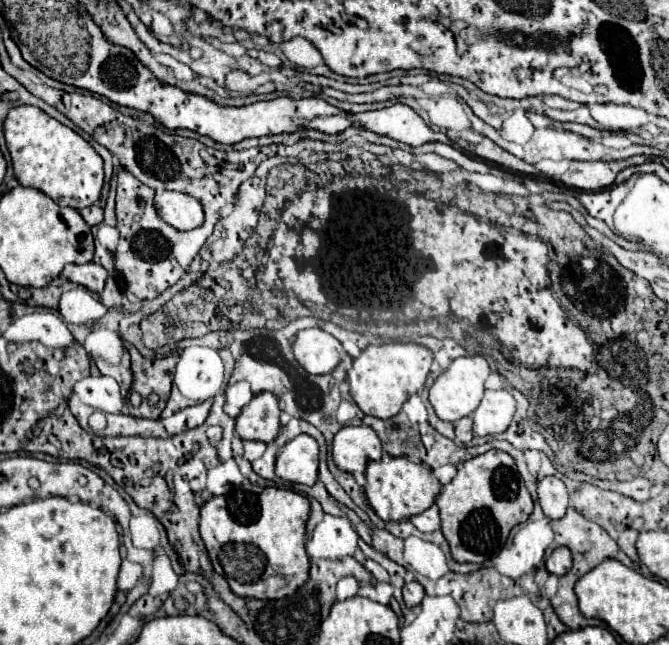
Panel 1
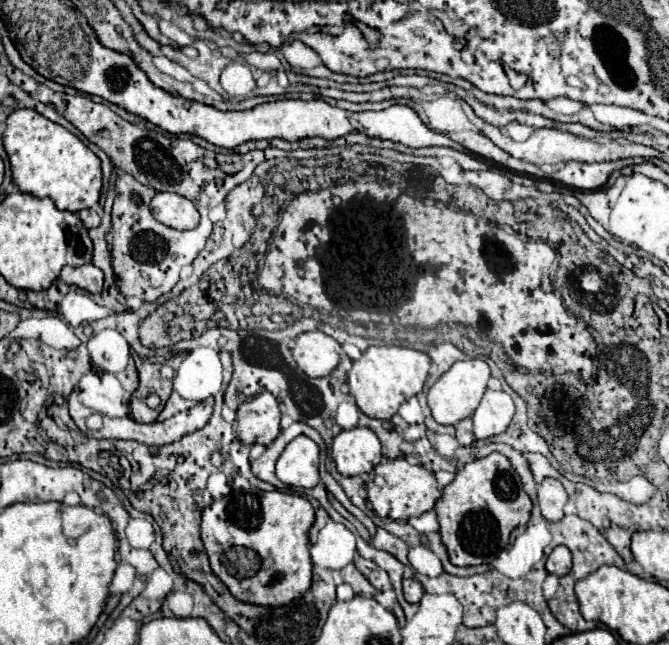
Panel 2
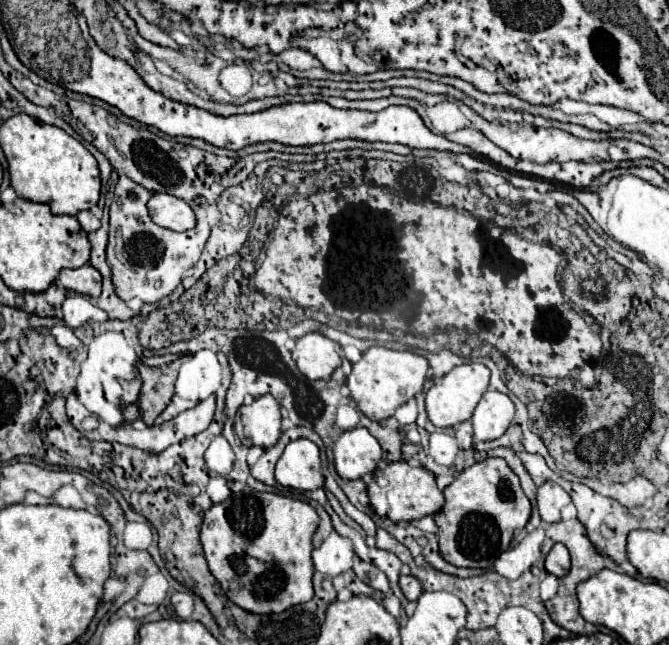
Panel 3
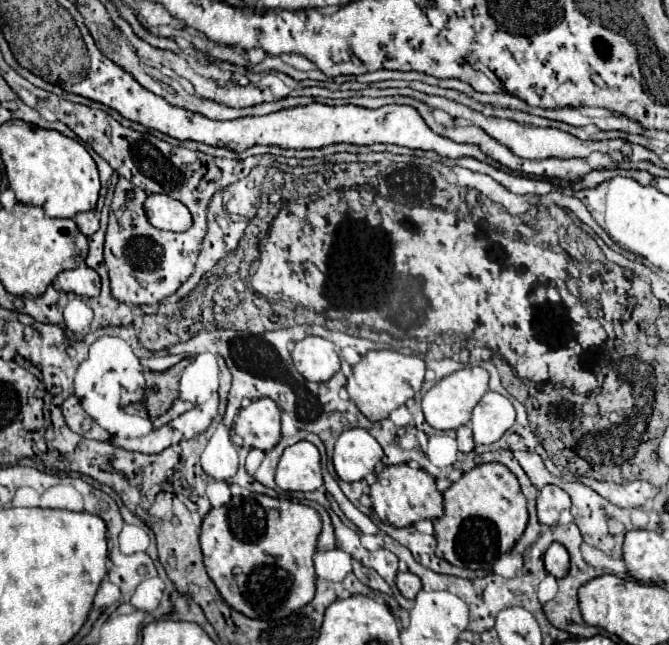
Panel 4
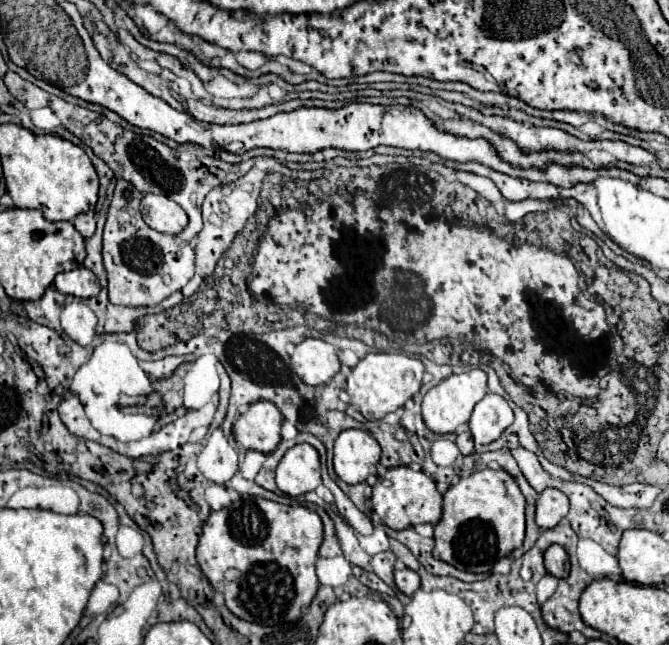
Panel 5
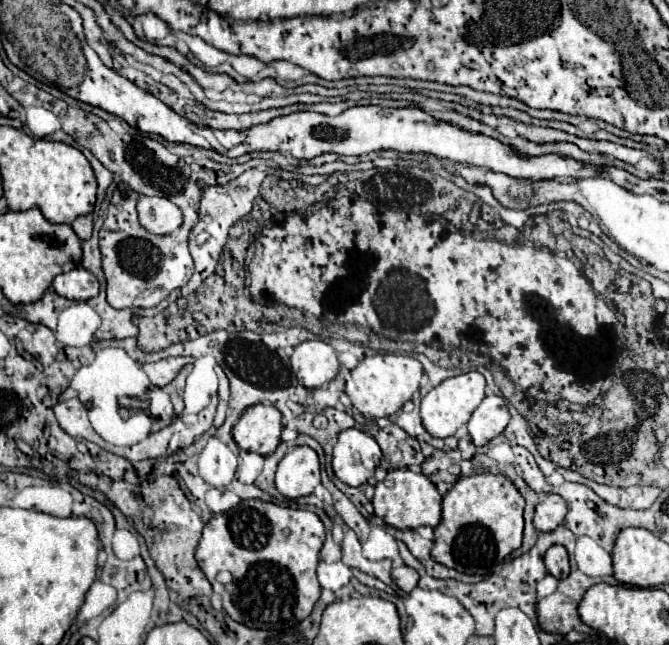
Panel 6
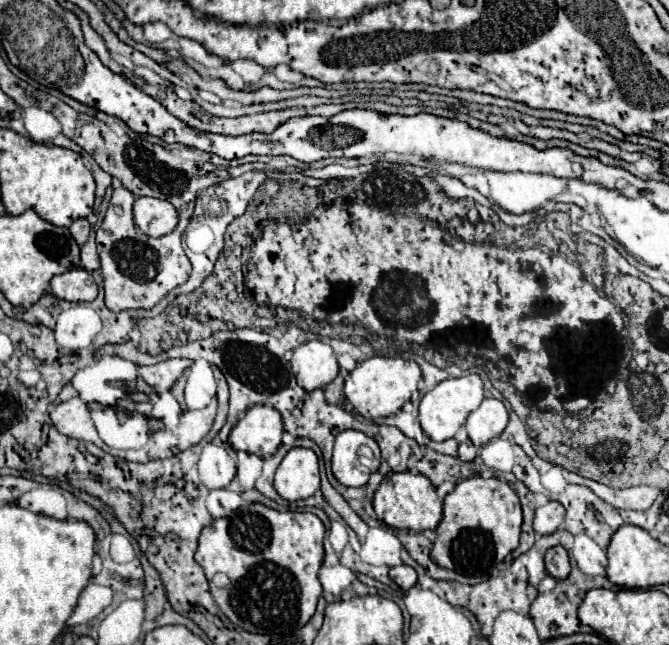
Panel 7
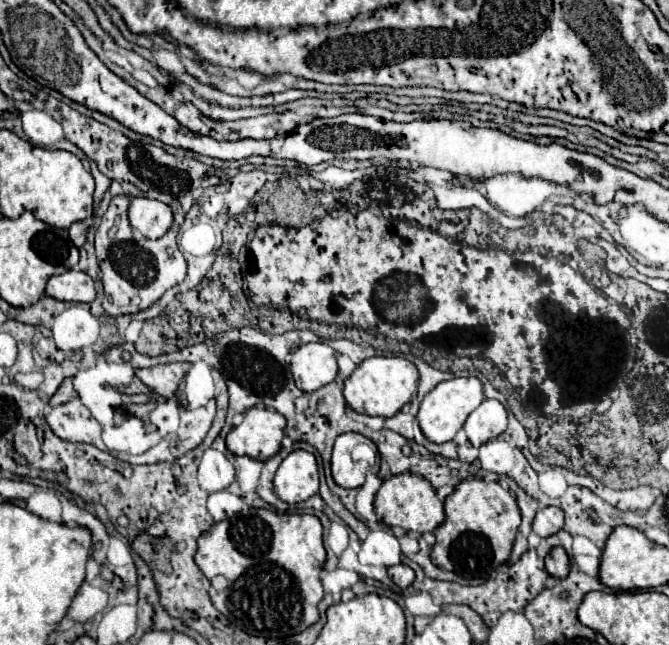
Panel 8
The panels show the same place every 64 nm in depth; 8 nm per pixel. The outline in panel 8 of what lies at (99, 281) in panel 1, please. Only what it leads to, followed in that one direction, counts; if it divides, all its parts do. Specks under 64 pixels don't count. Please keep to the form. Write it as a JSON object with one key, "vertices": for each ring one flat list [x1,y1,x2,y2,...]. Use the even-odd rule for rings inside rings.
{"vertices":[[68,270,48,280,46,294,56,300,92,302,96,298,96,288,94,288,94,280,86,272]]}

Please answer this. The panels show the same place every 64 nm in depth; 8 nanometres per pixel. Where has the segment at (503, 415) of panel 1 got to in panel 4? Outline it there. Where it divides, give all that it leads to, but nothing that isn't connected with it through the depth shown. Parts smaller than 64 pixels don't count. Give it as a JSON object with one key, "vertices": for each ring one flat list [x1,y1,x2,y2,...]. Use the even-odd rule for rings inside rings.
{"vertices":[[486,392,484,398,476,404,470,420,470,426,474,430,474,442,498,442,502,434,514,424,514,416,514,406,506,396,498,392]]}

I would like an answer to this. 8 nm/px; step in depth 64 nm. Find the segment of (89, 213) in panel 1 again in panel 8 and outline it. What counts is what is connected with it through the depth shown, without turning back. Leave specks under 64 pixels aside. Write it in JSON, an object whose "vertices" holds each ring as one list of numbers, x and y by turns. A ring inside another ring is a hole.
{"vertices":[[74,222,70,226,70,240,80,248,86,242,86,232,88,232,88,224,86,222]]}

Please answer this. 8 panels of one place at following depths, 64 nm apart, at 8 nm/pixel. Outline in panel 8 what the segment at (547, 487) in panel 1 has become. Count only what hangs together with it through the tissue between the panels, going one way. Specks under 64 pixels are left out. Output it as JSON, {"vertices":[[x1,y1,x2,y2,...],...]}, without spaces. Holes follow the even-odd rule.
{"vertices":[[544,506,536,512,536,518,534,518,534,524,532,524,532,530,546,538,546,536,552,536,556,534,564,524,564,512,562,508,556,508,556,506]]}

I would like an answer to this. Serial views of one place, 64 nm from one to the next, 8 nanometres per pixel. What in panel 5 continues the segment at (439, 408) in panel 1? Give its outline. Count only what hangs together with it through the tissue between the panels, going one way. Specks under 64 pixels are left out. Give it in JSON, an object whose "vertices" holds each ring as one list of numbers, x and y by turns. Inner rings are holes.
{"vertices":[[470,368,462,374,452,374,450,378,442,380,440,384,428,390,428,394,422,400,422,418,432,432,438,434,456,432,460,424,466,424,470,420,472,408,476,406,476,402,480,402,486,396,486,392,488,392,486,372,482,372,480,368]]}

